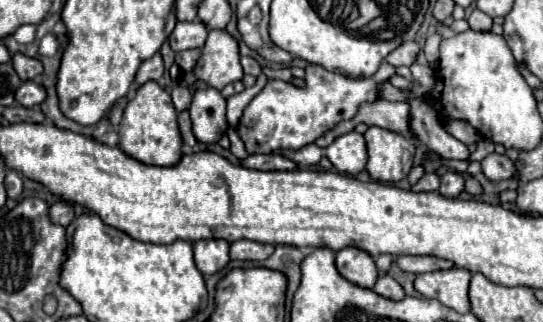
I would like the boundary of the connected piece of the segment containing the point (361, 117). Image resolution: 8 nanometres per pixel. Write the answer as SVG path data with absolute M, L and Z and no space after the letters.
M378 99L374 103L364 103L354 119L356 123L378 125L382 129L400 133L408 139L408 103L406 101L390 103L386 99Z

